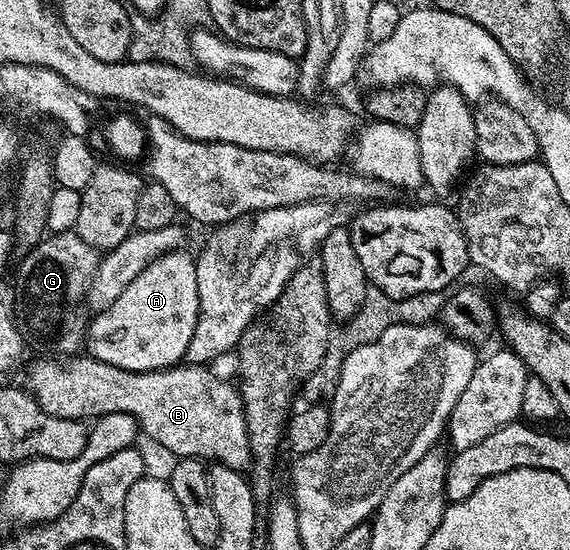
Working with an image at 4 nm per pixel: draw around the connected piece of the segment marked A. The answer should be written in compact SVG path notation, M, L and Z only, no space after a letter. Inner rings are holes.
M189 249L173 250L148 264L107 310L97 311L88 324L89 357L116 368L135 370L145 374L148 370L165 370L179 365L185 359L189 340L195 331L198 314L195 255Z

